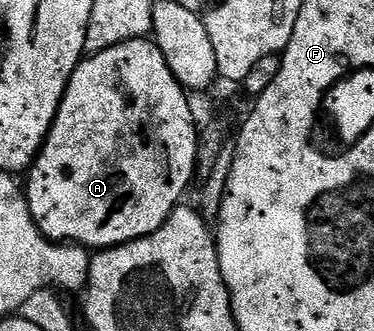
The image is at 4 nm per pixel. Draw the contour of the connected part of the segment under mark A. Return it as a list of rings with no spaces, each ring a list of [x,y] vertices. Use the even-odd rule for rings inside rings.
[[[155,39],[127,40],[118,46],[110,46],[101,52],[93,52],[85,55],[80,64],[74,70],[70,82],[64,91],[62,102],[56,111],[54,122],[50,126],[44,145],[40,147],[40,153],[36,155],[36,161],[27,169],[28,209],[36,223],[36,229],[53,242],[67,242],[78,244],[89,250],[103,250],[117,248],[119,244],[125,244],[131,240],[137,240],[143,236],[154,234],[170,218],[170,214],[181,203],[184,191],[188,183],[193,183],[196,175],[196,137],[198,135],[198,123],[192,117],[192,104],[188,101],[189,93],[174,78],[162,50],[156,44]]]

